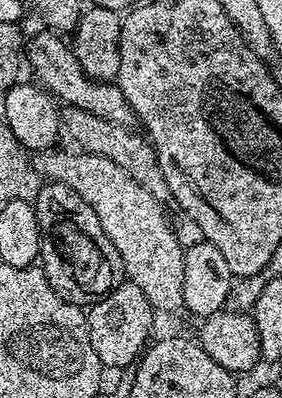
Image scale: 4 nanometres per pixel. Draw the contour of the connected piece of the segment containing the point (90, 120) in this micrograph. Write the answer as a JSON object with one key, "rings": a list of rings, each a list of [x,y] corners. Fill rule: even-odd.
{"rings":[[[69,107],[63,113],[62,124],[72,135],[72,140],[77,149],[83,150],[90,155],[101,155],[102,158],[108,158],[115,165],[120,166],[132,179],[136,179],[161,202],[168,206],[173,203],[174,197],[172,191],[168,189],[166,178],[160,169],[160,163],[156,157],[156,149],[147,135],[141,134],[135,127],[127,124],[115,124],[106,118],[98,118],[98,114],[90,114],[86,110],[78,110]]]}

